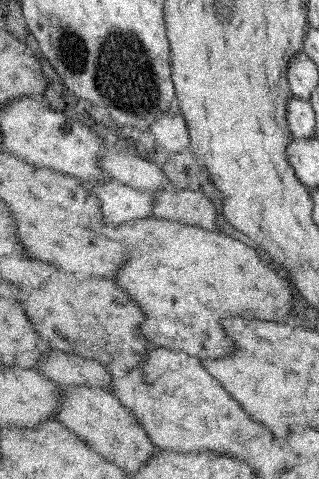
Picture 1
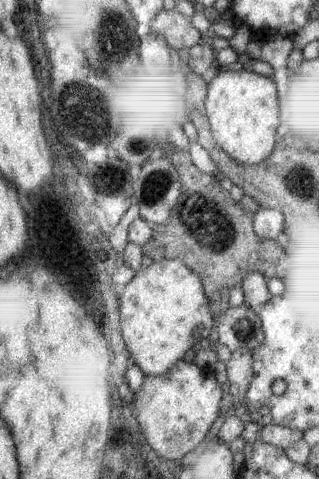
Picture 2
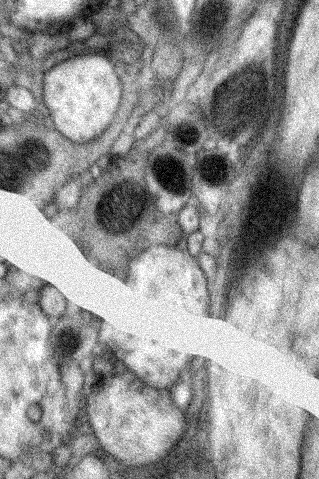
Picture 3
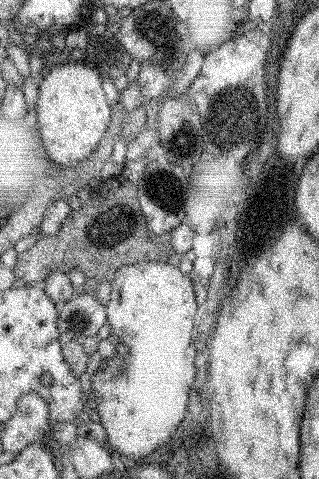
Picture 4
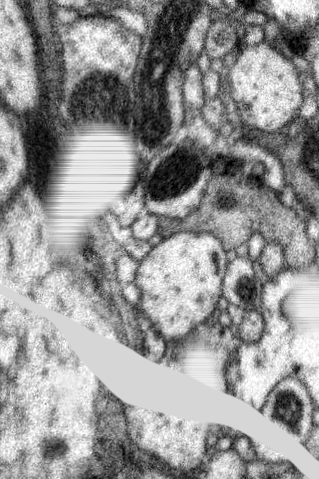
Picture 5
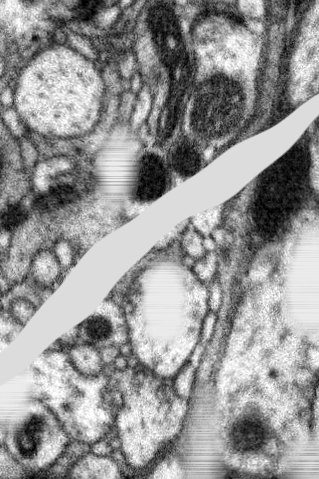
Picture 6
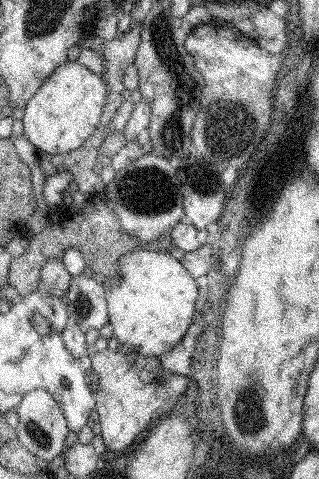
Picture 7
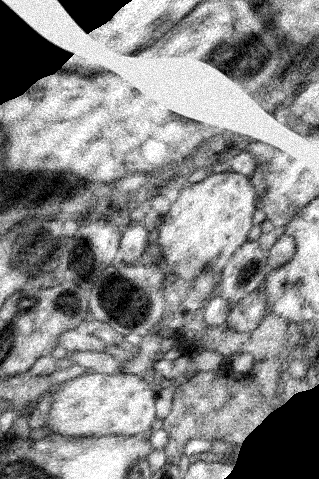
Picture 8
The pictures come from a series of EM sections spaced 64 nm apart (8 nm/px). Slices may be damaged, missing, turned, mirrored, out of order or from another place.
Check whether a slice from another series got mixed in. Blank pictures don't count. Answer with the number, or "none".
1

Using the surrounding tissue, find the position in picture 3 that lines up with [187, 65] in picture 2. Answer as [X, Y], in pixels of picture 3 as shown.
[139, 50]

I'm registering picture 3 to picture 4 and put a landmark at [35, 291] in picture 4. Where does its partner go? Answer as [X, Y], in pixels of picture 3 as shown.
[27, 300]

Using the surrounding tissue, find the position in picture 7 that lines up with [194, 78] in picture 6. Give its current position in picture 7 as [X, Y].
[197, 94]

